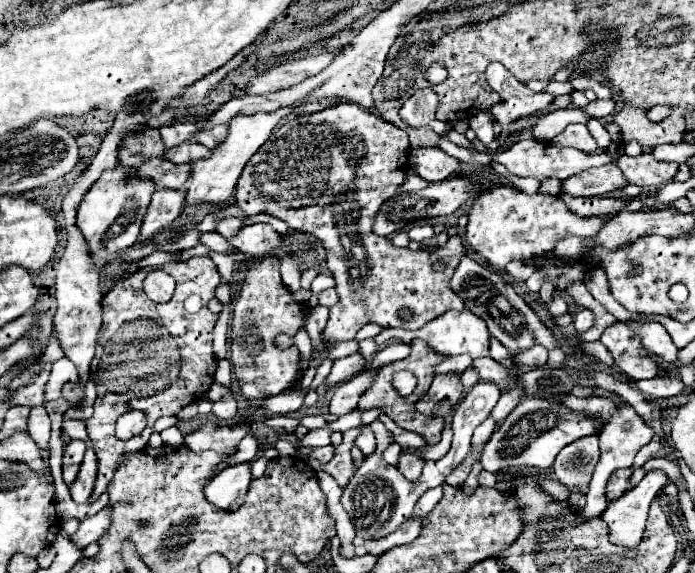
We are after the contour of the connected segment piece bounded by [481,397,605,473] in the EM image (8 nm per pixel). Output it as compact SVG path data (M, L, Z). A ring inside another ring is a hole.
M527 397L505 417L503 425L491 435L485 445L481 465L483 469L493 473L517 465L547 469L553 465L553 459L565 445L587 435L599 435L603 431L603 425L605 423L601 419L587 413L575 413L559 401Z

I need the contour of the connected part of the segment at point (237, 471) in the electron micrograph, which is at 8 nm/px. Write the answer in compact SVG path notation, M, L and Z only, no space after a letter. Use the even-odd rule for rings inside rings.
M251 463L229 465L207 483L205 497L209 503L213 503L223 511L235 511L245 501L249 483L251 483Z

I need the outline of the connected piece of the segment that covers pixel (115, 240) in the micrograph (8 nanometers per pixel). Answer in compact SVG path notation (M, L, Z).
M123 165L103 171L103 175L93 183L93 187L87 191L79 205L77 223L89 243L89 251L97 265L101 265L105 259L113 259L115 255L123 253L139 239L141 223L151 203L151 195L155 193L155 183L151 179L135 177L133 171L135 169Z

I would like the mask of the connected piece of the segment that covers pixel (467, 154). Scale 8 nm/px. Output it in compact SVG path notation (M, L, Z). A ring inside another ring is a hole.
M441 137L437 143L439 149L443 149L445 153L449 153L451 157L463 161L463 163L481 163L481 165L491 165L491 153L481 153L481 151L473 151L473 149L461 149L455 143L451 143L449 139Z

